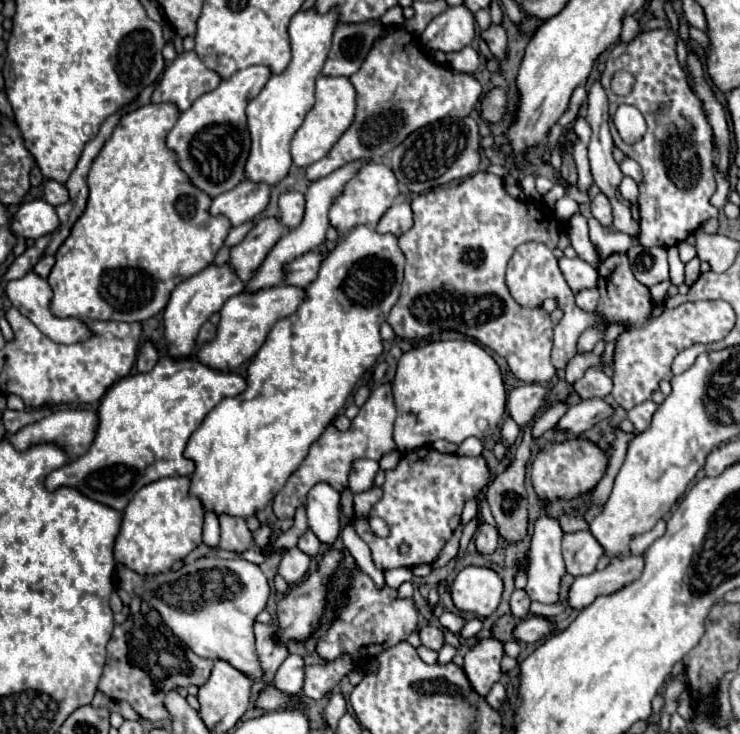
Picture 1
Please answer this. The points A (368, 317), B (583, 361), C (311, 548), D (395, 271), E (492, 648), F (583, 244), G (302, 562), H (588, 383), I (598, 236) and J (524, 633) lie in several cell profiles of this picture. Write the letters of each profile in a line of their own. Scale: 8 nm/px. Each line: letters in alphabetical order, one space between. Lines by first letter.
A D
B
C
E
F
G
H
I
J

